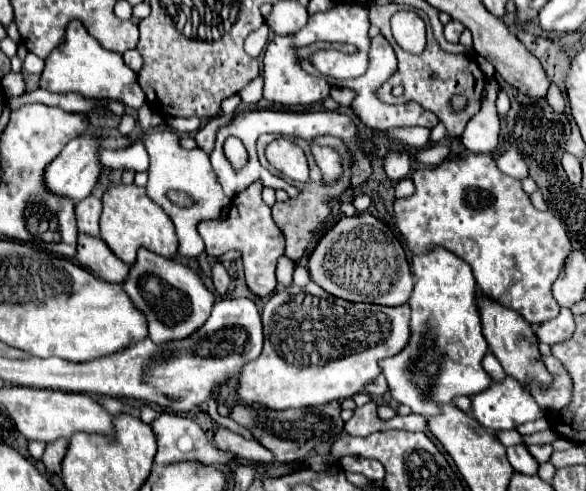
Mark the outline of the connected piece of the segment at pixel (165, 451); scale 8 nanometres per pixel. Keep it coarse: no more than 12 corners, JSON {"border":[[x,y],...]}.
{"border":[[186,416],[152,422],[156,464],[196,460],[230,464],[236,454],[214,448]]}

